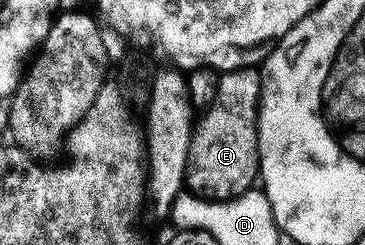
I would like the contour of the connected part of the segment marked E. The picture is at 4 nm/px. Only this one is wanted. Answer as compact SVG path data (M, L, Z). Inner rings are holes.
M256 68L233 69L218 76L214 101L200 114L192 128L184 184L194 197L229 201L254 188L259 177L257 110L260 103L261 74Z

